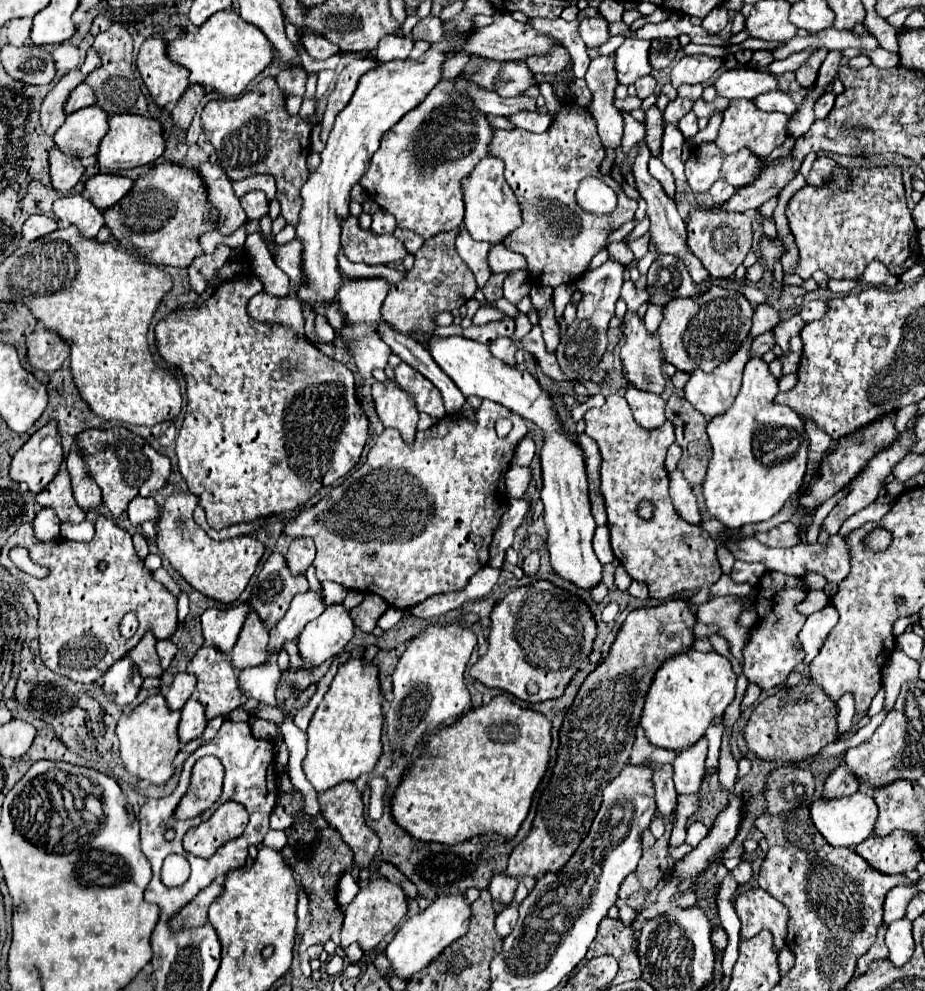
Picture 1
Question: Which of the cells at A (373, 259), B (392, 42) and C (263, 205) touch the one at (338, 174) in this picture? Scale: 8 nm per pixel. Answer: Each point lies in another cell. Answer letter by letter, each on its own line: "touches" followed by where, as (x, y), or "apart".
A: touches (340, 229)
B: touches (393, 58)
C: apart

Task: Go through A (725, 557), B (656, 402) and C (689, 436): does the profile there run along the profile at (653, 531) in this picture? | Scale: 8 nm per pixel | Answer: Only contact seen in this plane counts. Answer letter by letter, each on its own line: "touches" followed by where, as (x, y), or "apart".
A: touches (717, 559)
B: touches (637, 422)
C: touches (673, 427)

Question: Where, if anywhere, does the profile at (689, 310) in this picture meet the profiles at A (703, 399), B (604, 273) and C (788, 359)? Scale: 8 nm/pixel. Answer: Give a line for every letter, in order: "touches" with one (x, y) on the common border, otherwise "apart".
A: touches (722, 361)
B: apart
C: apart

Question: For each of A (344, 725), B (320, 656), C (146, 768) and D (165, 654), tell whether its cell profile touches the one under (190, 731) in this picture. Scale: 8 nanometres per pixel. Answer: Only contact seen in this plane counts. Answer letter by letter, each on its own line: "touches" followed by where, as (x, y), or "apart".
A: apart
B: apart
C: touches (177, 729)
D: apart

